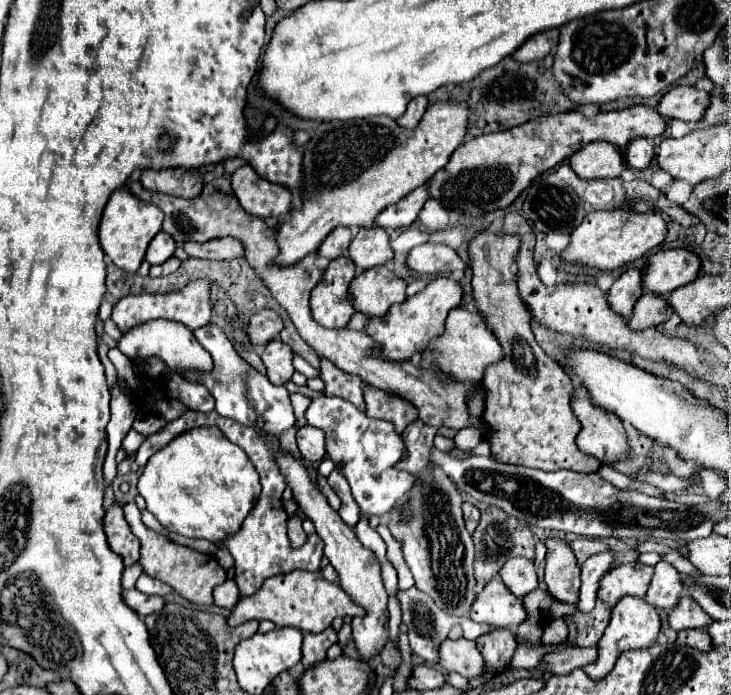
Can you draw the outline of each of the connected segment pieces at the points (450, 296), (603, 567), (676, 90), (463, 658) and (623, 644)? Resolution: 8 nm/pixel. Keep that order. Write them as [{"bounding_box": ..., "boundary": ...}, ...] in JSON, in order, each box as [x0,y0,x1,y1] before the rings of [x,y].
[{"bounding_box":[363,277,463,361],"boundary":[[[437,277],[423,291],[405,299],[401,305],[393,305],[387,311],[387,315],[369,317],[363,331],[371,335],[377,345],[383,345],[377,347],[377,353],[387,357],[389,361],[409,361],[415,353],[423,353],[429,341],[437,339],[443,333],[443,323],[447,319],[447,313],[459,307],[461,297],[463,297],[463,289],[459,283],[447,277]]]},{"bounding_box":[577,553,613,613],"boundary":[[[611,553],[593,555],[583,563],[583,567],[581,567],[581,595],[579,595],[579,603],[577,603],[581,613],[587,613],[595,607],[593,601],[597,599],[599,581],[611,569],[613,569],[613,555]]]},{"bounding_box":[659,85,711,121],"boundary":[[[677,85],[665,93],[659,103],[659,113],[669,119],[699,121],[709,107],[711,95],[691,85]]]},{"bounding_box":[439,639,485,679],"boundary":[[[445,639],[441,643],[439,665],[447,671],[461,673],[467,679],[479,679],[485,675],[485,659],[481,657],[477,643],[469,639]]]},{"bounding_box":[583,597,661,679],"boundary":[[[623,597],[619,599],[619,603],[611,609],[611,623],[605,629],[605,635],[599,639],[597,647],[599,647],[599,655],[595,663],[589,663],[587,667],[583,667],[583,671],[587,671],[589,679],[603,679],[611,673],[611,667],[615,665],[615,659],[623,653],[623,651],[631,651],[631,649],[647,649],[651,645],[655,645],[657,637],[661,633],[661,619],[655,611],[655,607],[651,607],[647,601],[643,599],[635,599],[635,597]]]}]

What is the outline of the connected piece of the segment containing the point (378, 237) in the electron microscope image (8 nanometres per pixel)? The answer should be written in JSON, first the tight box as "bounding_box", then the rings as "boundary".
{"bounding_box":[349,227,393,269],"boundary":[[[381,227],[359,229],[349,247],[349,257],[359,269],[371,269],[375,265],[383,265],[393,257],[389,237]]]}

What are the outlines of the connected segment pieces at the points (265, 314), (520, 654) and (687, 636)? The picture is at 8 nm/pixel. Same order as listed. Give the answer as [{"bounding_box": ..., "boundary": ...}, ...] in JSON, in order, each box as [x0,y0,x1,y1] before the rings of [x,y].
[{"bounding_box":[245,307,283,347],"boundary":[[[265,307],[265,309],[257,311],[257,313],[249,319],[249,325],[247,325],[245,329],[247,329],[249,341],[251,341],[253,345],[261,347],[261,345],[265,345],[267,341],[275,339],[275,337],[281,333],[283,321],[281,321],[281,317],[279,317],[273,309],[267,309],[267,307]]]},{"bounding_box":[511,645,547,667],"boundary":[[[517,645],[517,651],[511,659],[513,667],[537,667],[541,655],[547,651],[547,645],[539,645],[539,647],[529,647],[529,645]]]},{"bounding_box":[677,629,713,651],"boundary":[[[689,629],[689,631],[679,631],[677,637],[679,645],[689,645],[695,647],[699,651],[711,651],[713,643],[711,643],[711,635],[703,629]]]}]

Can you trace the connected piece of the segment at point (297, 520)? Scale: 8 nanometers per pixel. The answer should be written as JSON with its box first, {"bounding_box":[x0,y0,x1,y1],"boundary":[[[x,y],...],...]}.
{"bounding_box":[289,517,307,547],"boundary":[[[291,517],[289,519],[289,541],[291,541],[291,547],[301,547],[303,545],[303,541],[307,541],[307,535],[305,535],[305,531],[303,531],[303,527],[301,527],[301,517]]]}

